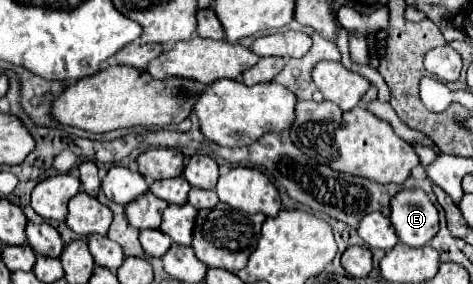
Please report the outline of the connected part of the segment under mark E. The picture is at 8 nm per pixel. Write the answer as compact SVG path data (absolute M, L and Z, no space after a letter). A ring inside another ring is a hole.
M405 188L393 196L389 218L399 240L407 246L425 246L439 228L437 208L419 188Z

